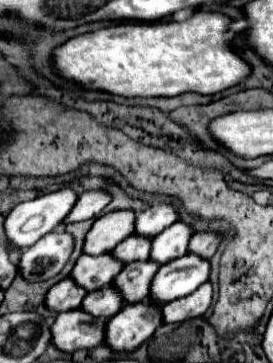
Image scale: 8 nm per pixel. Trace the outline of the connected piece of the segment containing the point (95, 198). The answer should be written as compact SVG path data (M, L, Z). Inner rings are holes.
M87 191L75 201L73 209L63 219L63 225L91 219L91 217L99 215L107 203L109 203L109 195L105 191Z

